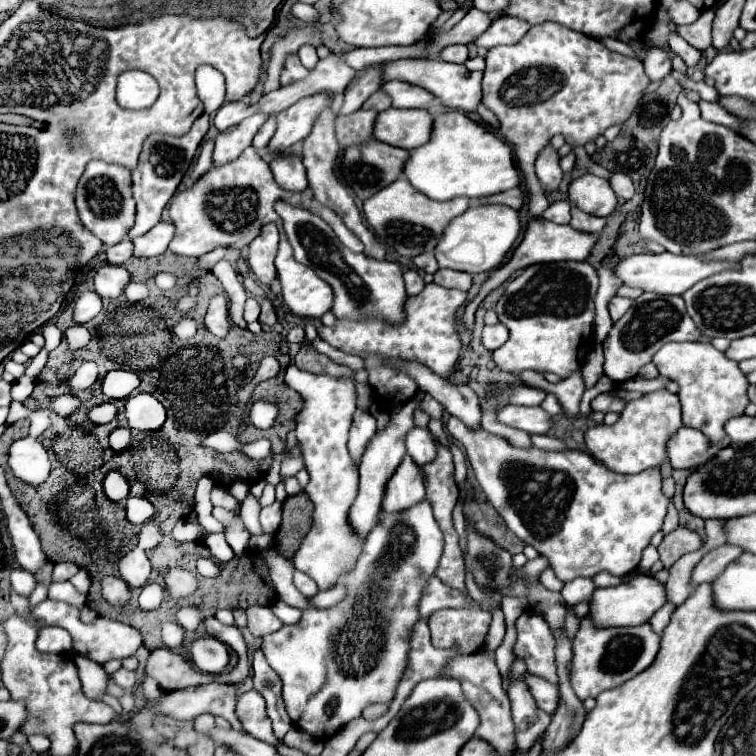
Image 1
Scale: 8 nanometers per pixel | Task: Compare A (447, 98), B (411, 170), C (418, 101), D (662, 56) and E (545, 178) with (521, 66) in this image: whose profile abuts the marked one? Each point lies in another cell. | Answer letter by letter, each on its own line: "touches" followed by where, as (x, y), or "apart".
A: touches (480, 87)
B: touches (513, 156)
C: apart
D: touches (645, 70)
E: touches (535, 170)

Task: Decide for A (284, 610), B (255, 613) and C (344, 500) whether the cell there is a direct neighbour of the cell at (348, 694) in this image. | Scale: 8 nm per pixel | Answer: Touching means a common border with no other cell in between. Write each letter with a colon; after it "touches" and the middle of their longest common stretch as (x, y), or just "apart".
A: touches (295, 622)
B: touches (273, 632)
C: touches (355, 562)

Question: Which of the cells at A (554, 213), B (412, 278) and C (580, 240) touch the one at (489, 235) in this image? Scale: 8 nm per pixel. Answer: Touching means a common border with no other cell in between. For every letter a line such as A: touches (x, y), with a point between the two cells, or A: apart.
A: apart
B: apart
C: touches (495, 268)

